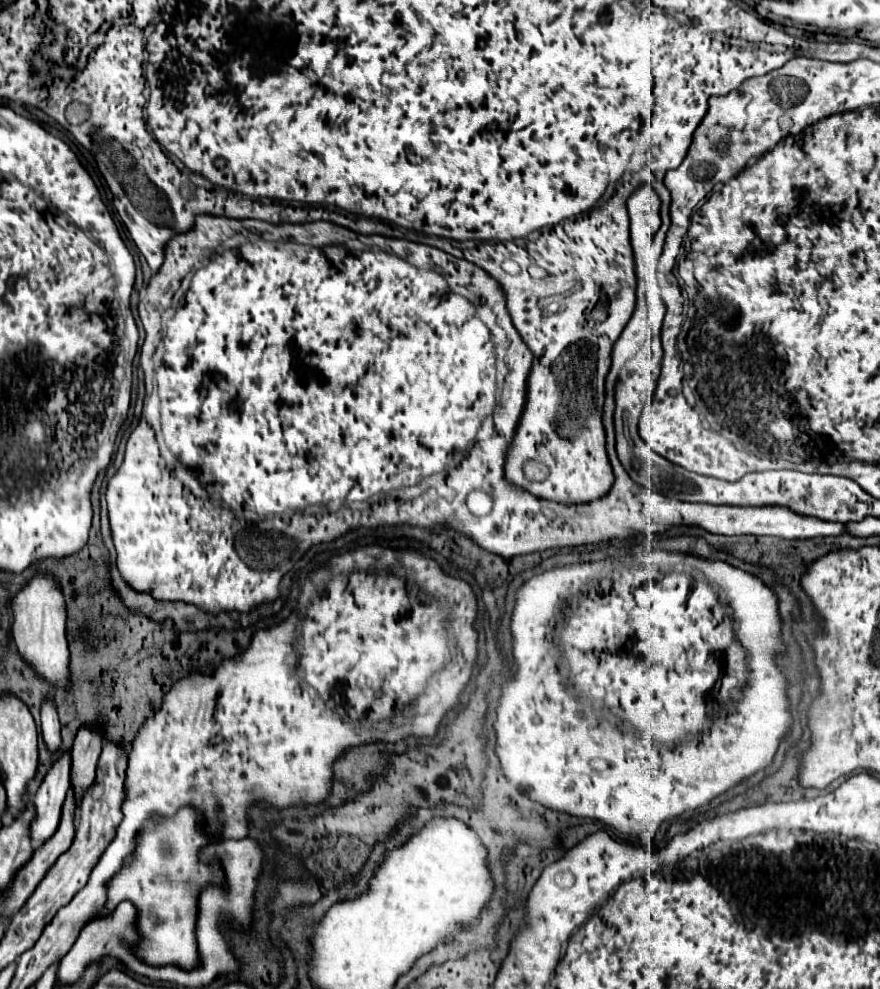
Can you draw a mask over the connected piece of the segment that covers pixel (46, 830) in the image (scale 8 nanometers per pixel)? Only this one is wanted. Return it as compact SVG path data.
M62 755L44 777L34 795L36 815L30 823L30 839L34 847L44 845L58 829L62 805L70 787L70 755Z

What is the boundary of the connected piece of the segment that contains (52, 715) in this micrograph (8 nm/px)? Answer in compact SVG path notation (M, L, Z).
M46 701L42 705L42 737L44 737L44 743L46 743L48 751L52 755L56 755L60 751L62 739L60 739L58 715L56 715L56 709L54 709L54 705L50 701Z

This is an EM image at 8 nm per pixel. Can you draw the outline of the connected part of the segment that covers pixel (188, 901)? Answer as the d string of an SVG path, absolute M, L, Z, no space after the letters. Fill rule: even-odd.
M180 809L170 821L158 821L158 823L150 823L148 829L144 829L138 835L138 849L134 853L134 857L130 861L126 861L126 867L122 869L122 873L118 873L110 885L108 885L108 901L106 901L106 909L102 909L102 915L108 915L120 901L128 899L138 907L140 915L140 933L142 933L142 943L138 945L136 955L150 963L150 965L178 965L184 969L190 969L198 963L198 949L196 949L196 937L194 937L194 923L196 923L196 897L202 885L220 885L220 881L224 881L222 869L212 863L212 865L202 865L198 861L198 853L200 849L208 843L206 837L202 837L202 833L198 831L198 823L200 817L194 813L194 809Z

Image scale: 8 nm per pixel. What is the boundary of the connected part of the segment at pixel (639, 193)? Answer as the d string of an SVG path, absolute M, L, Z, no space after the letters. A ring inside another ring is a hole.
M650 183L640 185L628 199L630 239L634 249L648 247L660 227L660 199Z

